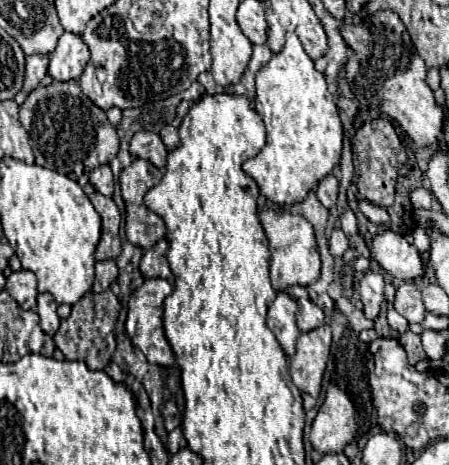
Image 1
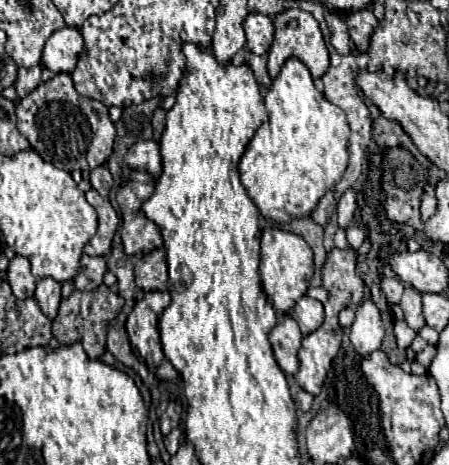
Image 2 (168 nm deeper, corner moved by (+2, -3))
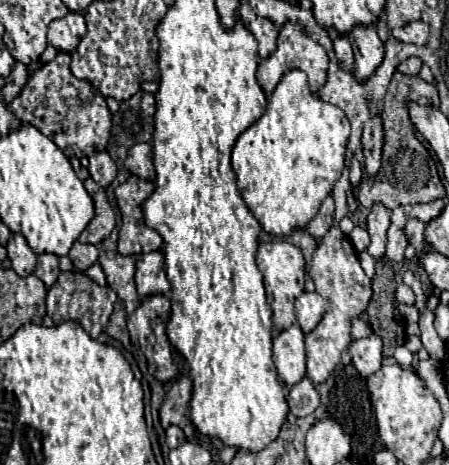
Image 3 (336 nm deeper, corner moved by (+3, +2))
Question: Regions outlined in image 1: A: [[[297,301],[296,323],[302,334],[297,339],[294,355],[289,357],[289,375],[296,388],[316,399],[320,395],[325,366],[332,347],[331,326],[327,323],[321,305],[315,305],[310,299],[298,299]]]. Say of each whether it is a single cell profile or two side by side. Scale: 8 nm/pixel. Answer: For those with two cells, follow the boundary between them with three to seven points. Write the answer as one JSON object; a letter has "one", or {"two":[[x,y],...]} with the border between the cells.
{"A":{"two":[[326,322],[314,327],[302,333]]}}

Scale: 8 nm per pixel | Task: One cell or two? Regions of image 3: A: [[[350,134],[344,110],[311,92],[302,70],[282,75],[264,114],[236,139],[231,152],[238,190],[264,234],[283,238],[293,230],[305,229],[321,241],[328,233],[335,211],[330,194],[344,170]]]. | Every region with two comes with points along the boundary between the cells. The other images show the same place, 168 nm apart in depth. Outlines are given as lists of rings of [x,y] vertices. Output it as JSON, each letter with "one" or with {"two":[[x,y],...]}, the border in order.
{"A":{"two":[[329,195],[321,202],[315,214],[305,226],[305,229]]}}

